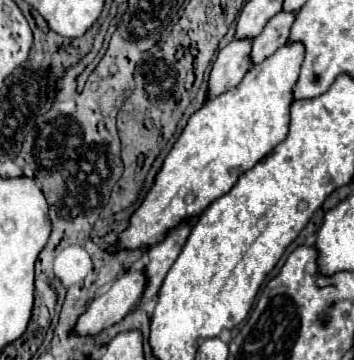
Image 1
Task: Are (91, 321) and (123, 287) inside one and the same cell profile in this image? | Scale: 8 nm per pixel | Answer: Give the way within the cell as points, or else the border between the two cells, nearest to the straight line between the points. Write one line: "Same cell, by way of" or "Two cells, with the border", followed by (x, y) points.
Same cell, by way of (99, 319)

